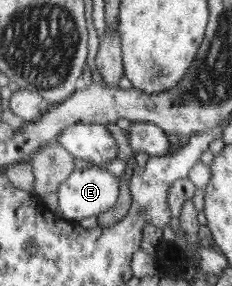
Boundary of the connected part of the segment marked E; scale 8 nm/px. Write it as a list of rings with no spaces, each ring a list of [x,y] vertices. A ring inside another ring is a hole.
[[[88,166],[87,169],[75,169],[62,186],[56,192],[59,197],[59,210],[63,214],[63,219],[74,221],[75,223],[88,219],[88,217],[99,217],[116,206],[121,195],[121,181],[110,171],[96,166]]]

